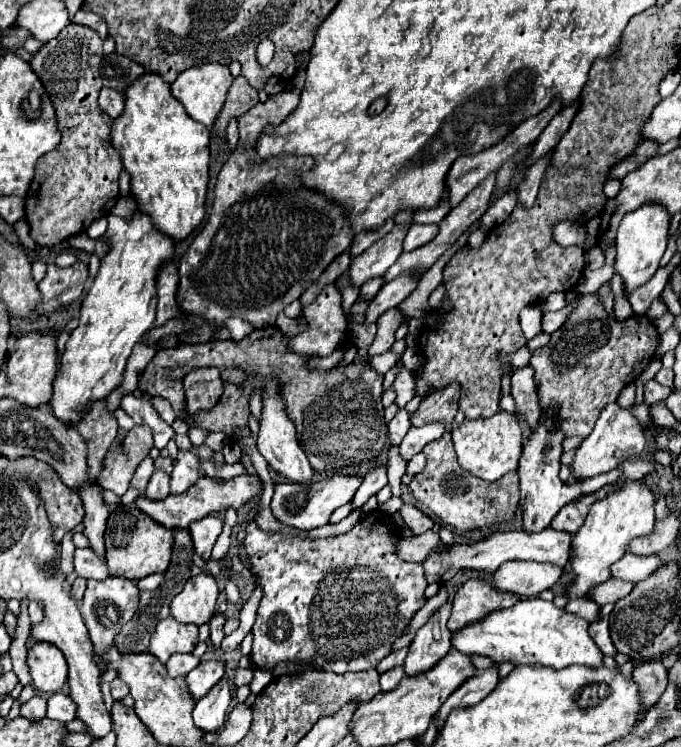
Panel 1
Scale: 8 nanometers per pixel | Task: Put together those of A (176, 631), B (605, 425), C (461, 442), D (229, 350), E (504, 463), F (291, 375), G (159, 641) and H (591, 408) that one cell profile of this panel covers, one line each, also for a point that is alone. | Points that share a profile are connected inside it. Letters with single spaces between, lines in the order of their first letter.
A G
B
C E
D F
H

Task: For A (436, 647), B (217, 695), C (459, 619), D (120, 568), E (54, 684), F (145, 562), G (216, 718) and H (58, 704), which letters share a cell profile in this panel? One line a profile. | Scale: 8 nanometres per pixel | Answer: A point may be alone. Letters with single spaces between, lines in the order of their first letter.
A
B G
C
D F
E
H

